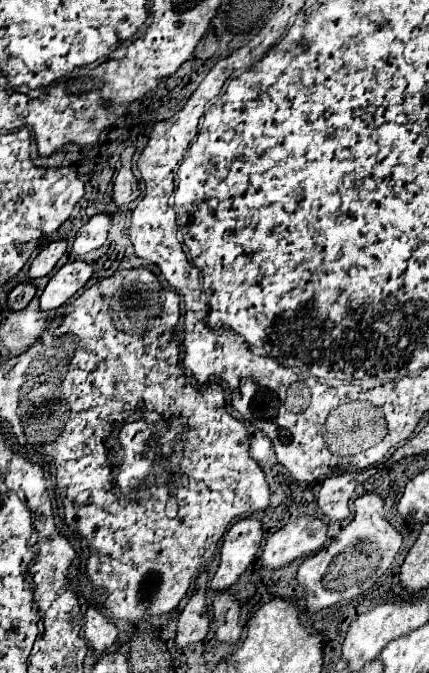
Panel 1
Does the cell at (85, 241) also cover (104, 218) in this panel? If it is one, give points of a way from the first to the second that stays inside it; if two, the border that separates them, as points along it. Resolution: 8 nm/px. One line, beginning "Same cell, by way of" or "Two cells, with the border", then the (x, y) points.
Same cell, by way of (96, 244)

